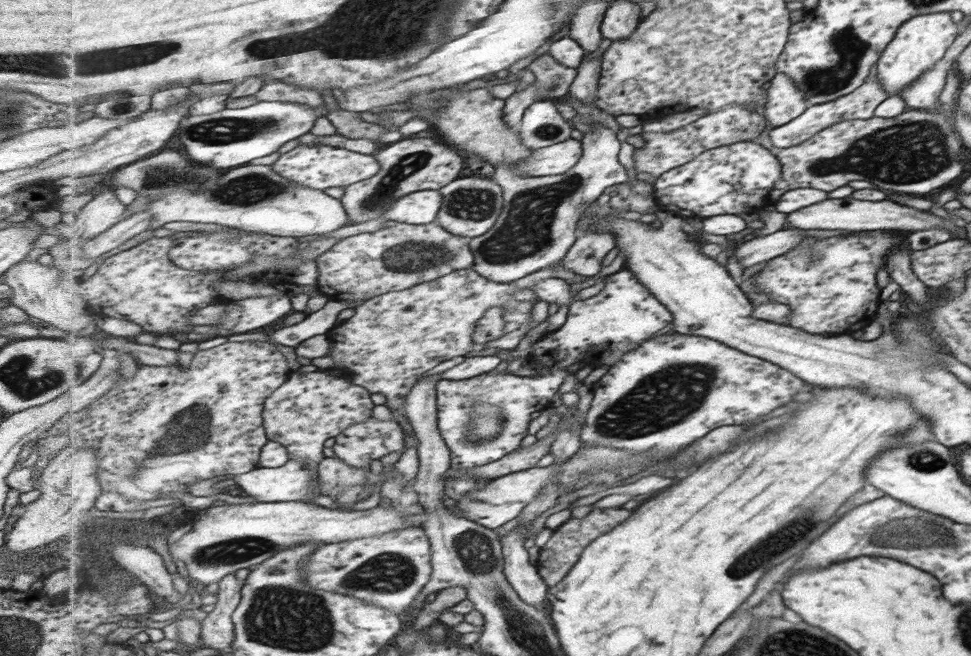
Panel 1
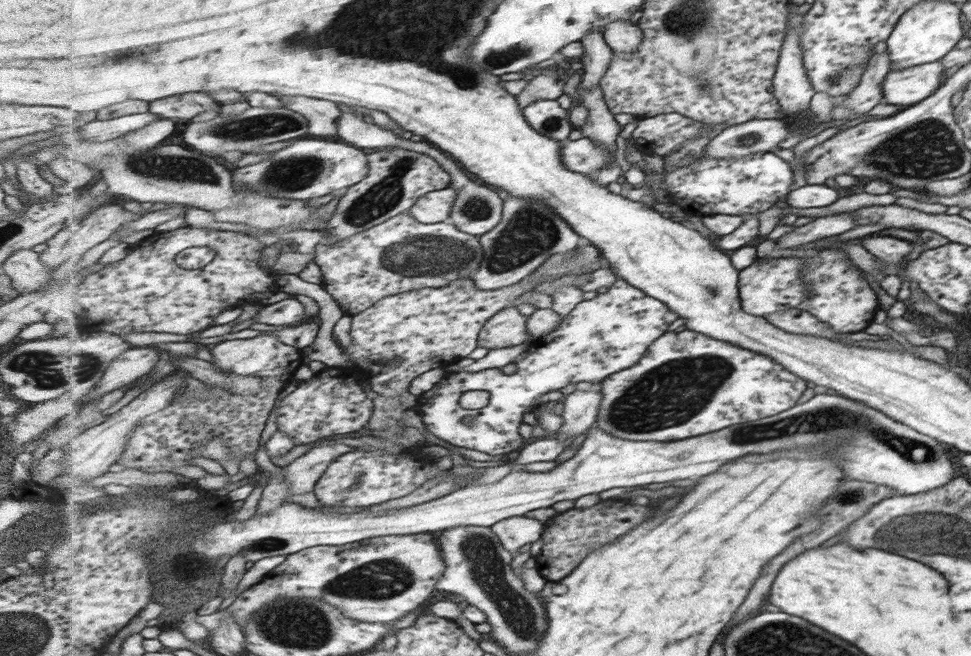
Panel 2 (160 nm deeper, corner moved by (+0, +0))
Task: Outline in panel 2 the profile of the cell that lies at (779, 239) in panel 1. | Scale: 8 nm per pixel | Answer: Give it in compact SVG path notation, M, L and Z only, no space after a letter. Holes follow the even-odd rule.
M837 214L837 216L825 216L825 218L817 218L805 224L794 228L793 231L787 232L779 237L775 248L794 249L795 246L805 244L805 242L813 242L819 238L827 238L827 236L835 236L841 232L847 232L855 228L855 220L849 214Z

